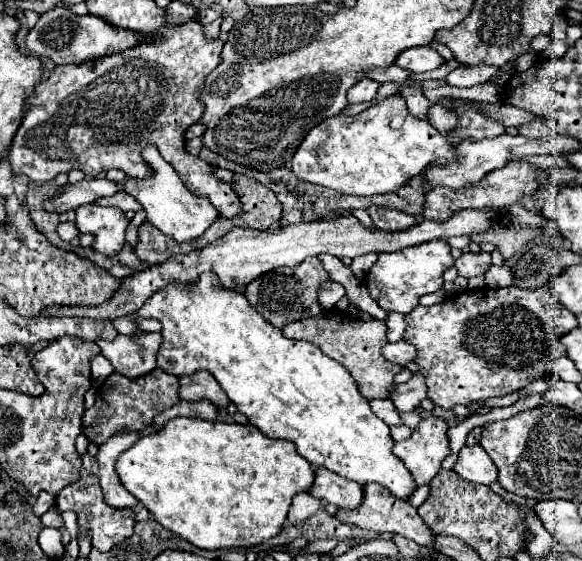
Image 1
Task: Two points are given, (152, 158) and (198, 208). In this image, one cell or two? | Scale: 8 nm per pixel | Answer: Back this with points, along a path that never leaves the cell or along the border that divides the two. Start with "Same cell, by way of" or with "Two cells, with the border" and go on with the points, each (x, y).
Same cell, by way of (172, 187)

